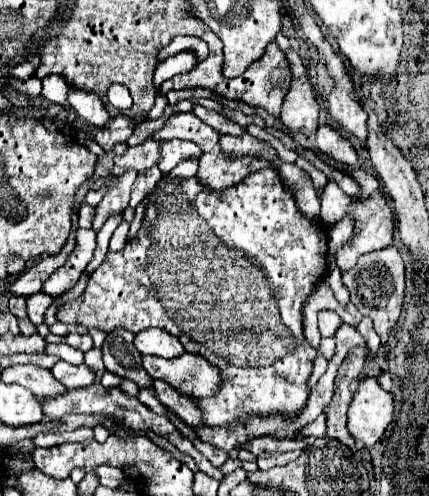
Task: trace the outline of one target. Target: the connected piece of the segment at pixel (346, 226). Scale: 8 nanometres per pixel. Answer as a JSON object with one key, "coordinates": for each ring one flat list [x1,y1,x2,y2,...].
{"coordinates":[[343,219,341,223,337,223,337,225,333,227,333,231,331,231,329,255,333,255,341,245,345,245,351,235,353,235,353,219]]}

